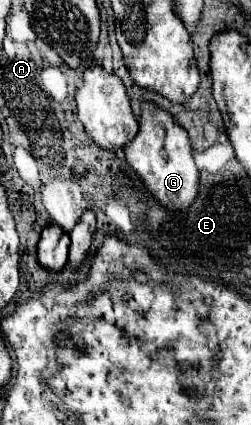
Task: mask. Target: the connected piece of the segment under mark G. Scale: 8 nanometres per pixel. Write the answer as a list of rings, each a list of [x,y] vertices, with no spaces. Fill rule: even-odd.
[[[149,107],[141,113],[139,133],[135,135],[133,141],[129,141],[123,147],[125,159],[141,175],[147,189],[155,195],[155,199],[163,207],[167,207],[167,209],[179,209],[179,207],[187,209],[195,201],[197,189],[199,189],[199,173],[197,173],[195,161],[193,161],[189,137],[187,137],[187,131],[169,113],[163,113],[161,117],[163,117],[161,123],[163,123],[165,129],[153,119],[153,111]],[[165,131],[167,131],[167,135],[165,135]],[[163,143],[165,143],[165,151],[167,151],[169,159],[165,159],[161,155]]]

